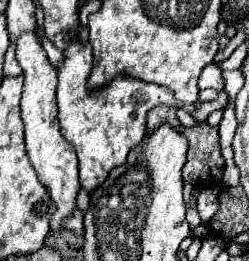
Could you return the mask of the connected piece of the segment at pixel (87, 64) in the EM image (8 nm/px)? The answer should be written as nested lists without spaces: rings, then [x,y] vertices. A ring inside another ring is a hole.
[[[74,39],[64,51],[66,59],[58,69],[58,121],[62,137],[74,145],[80,163],[80,185],[88,193],[96,191],[104,183],[110,171],[126,163],[128,153],[138,147],[146,135],[146,113],[156,105],[178,105],[186,113],[194,111],[194,105],[178,103],[172,91],[156,87],[154,83],[144,83],[132,77],[116,77],[112,83],[92,93],[86,87],[86,79],[92,69],[92,49],[90,45],[80,45]]]

